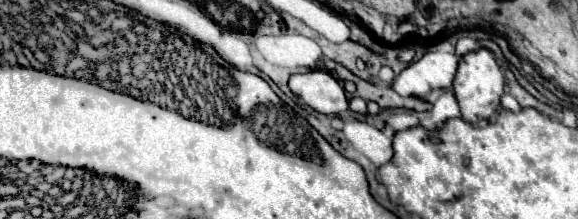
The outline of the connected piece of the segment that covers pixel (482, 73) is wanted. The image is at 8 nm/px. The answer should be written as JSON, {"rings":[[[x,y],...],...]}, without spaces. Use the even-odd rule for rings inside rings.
{"rings":[[[488,49],[466,53],[458,63],[458,73],[456,73],[454,85],[452,85],[460,111],[462,111],[462,119],[466,119],[468,123],[478,123],[480,119],[488,121],[494,113],[498,113],[502,109],[500,97],[504,93],[504,85],[506,85],[504,73]]]}

